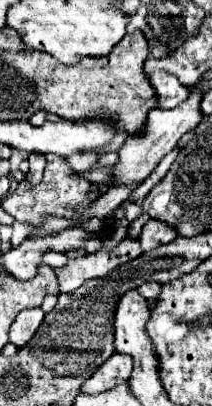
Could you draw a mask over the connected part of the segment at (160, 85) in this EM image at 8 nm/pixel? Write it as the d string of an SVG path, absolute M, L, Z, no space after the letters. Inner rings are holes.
M167 71L151 73L151 85L159 95L159 109L173 109L189 97L189 87Z

